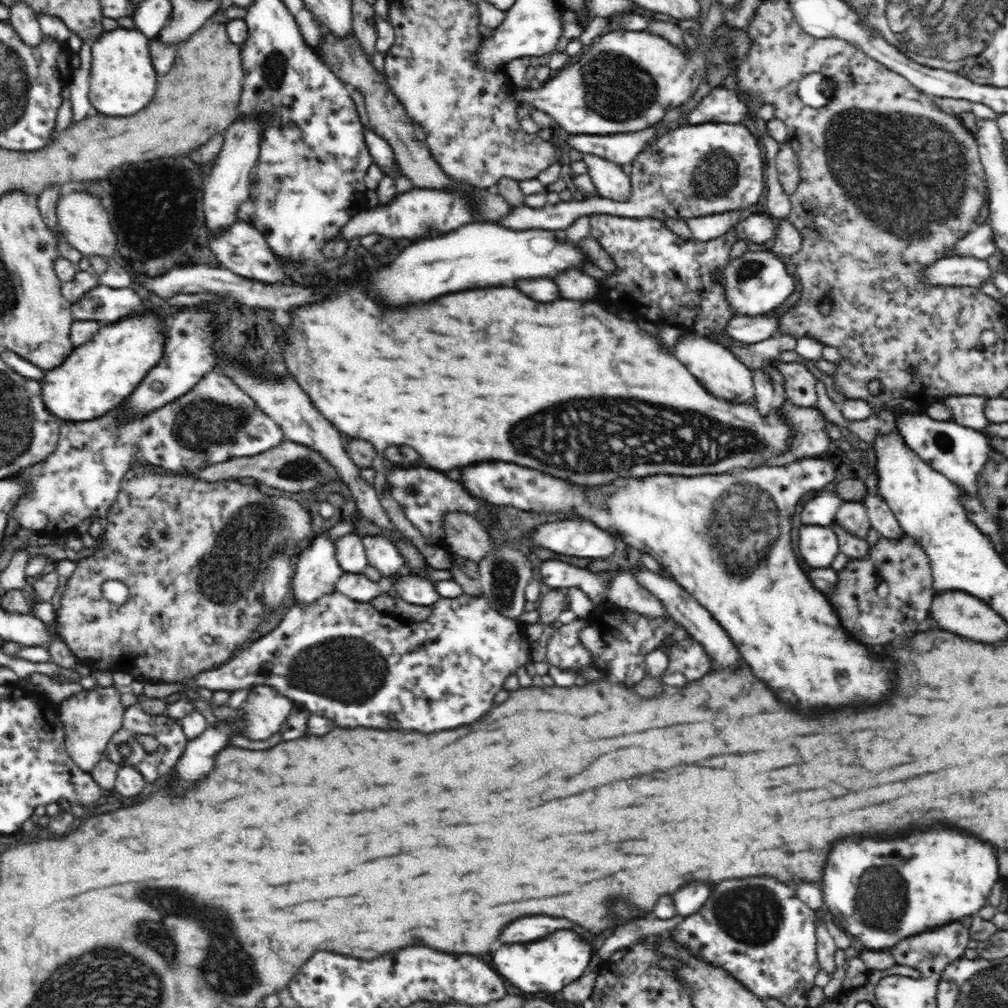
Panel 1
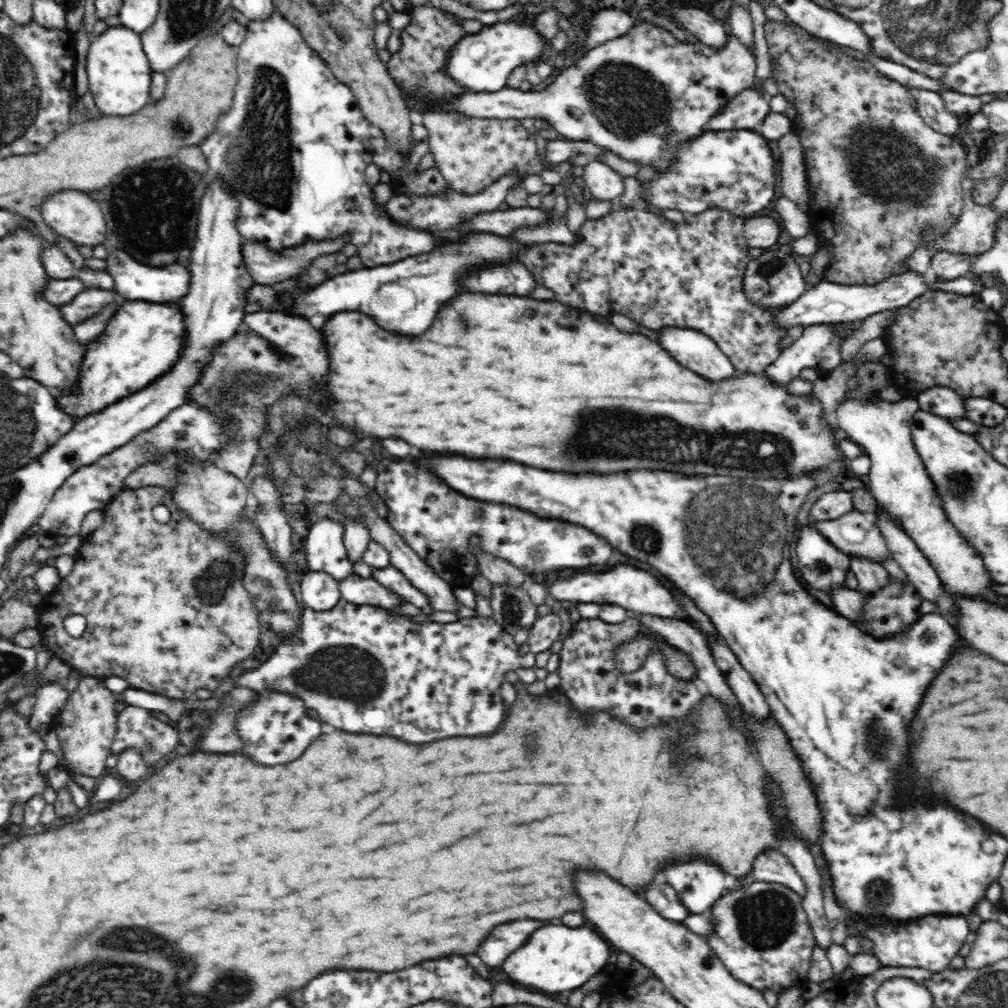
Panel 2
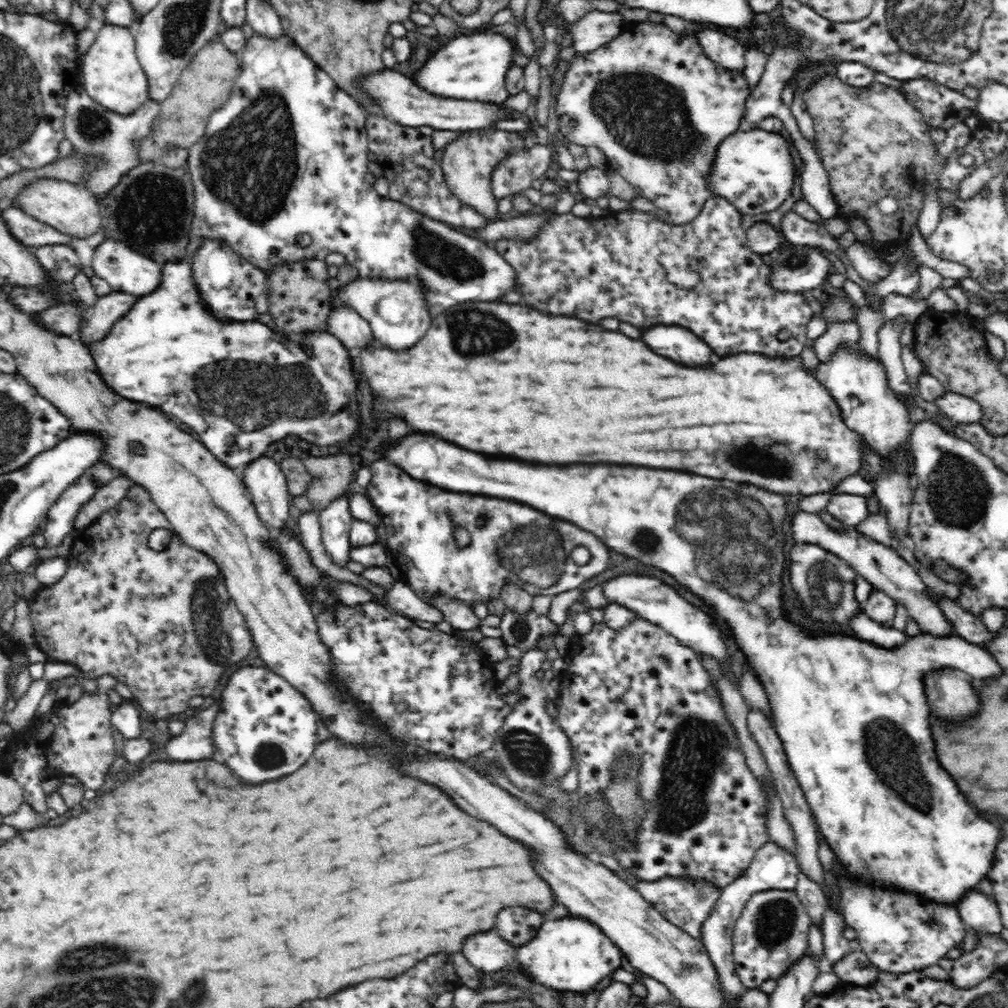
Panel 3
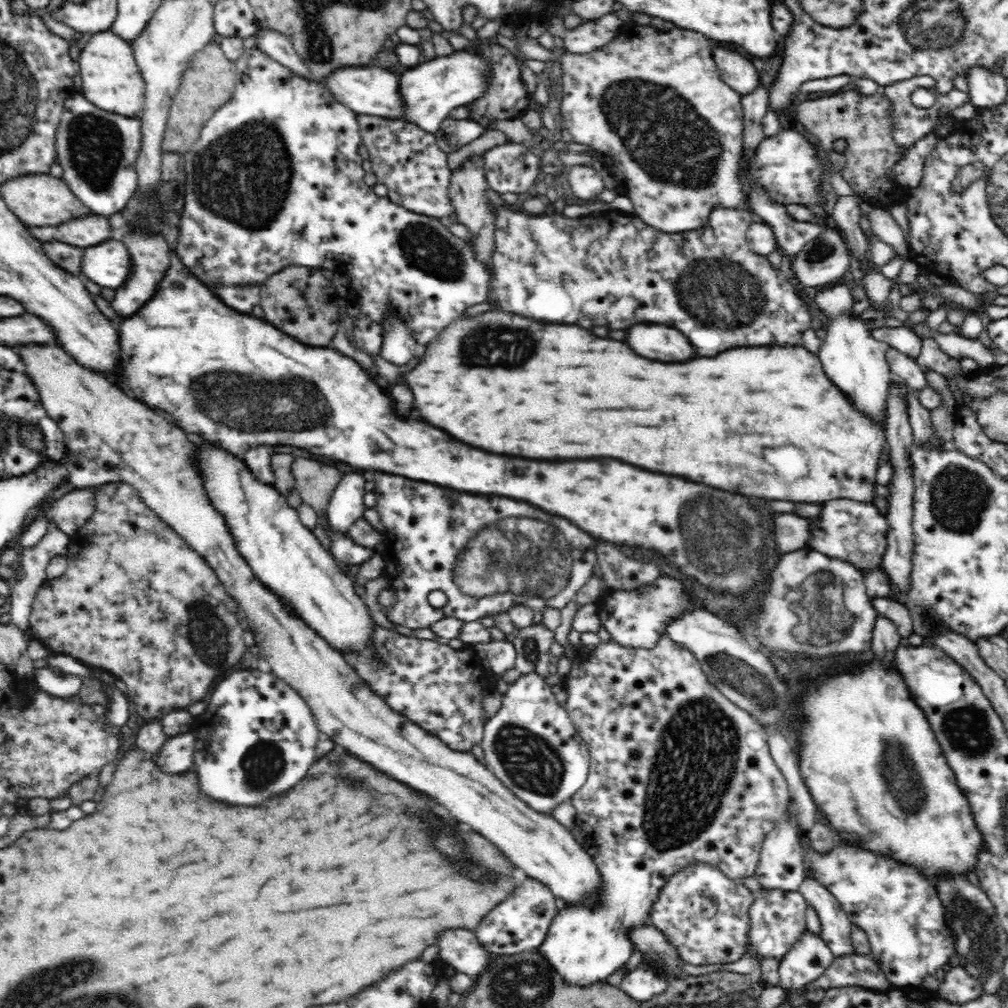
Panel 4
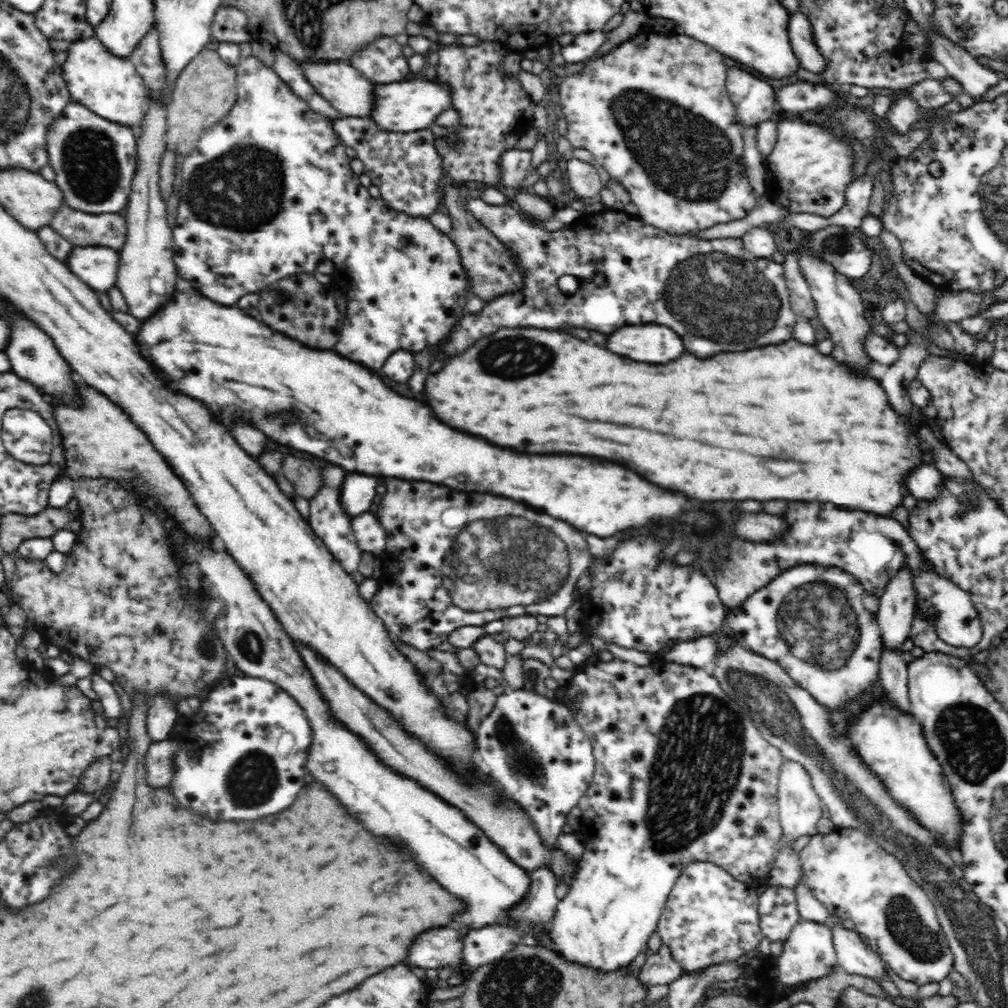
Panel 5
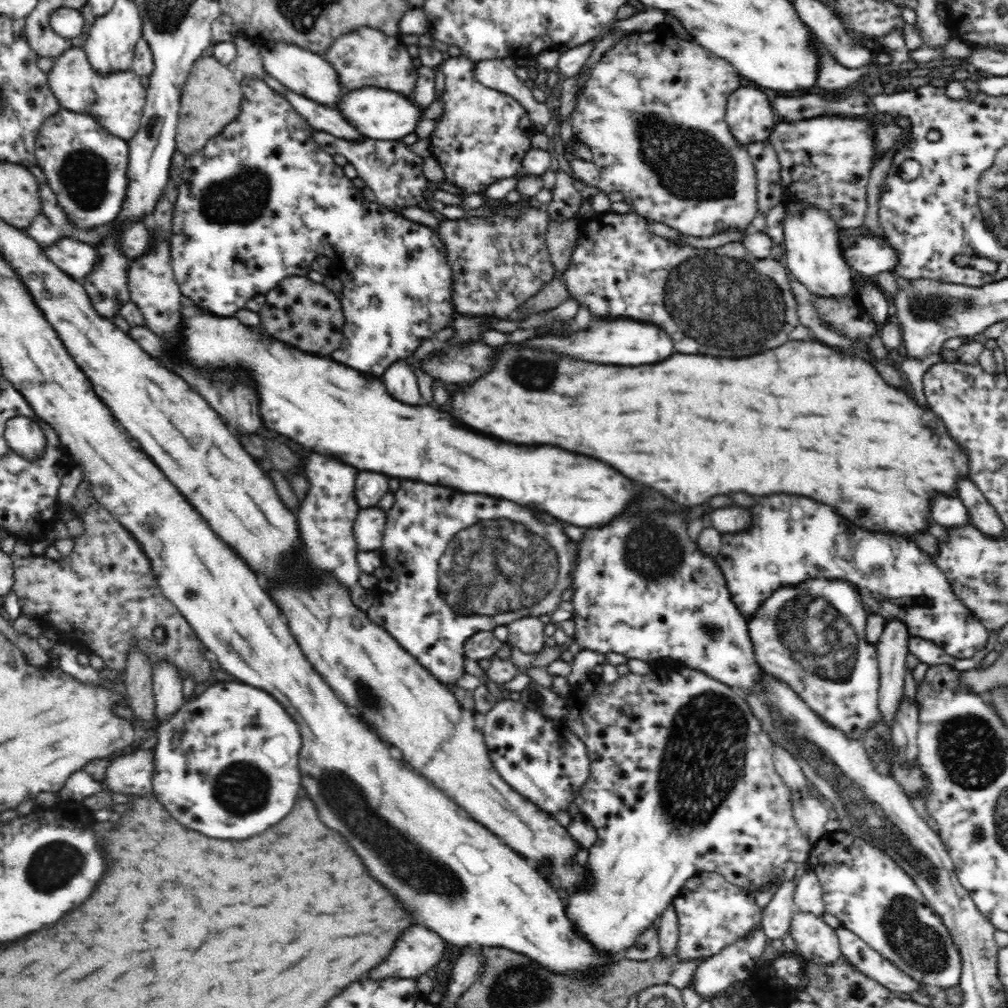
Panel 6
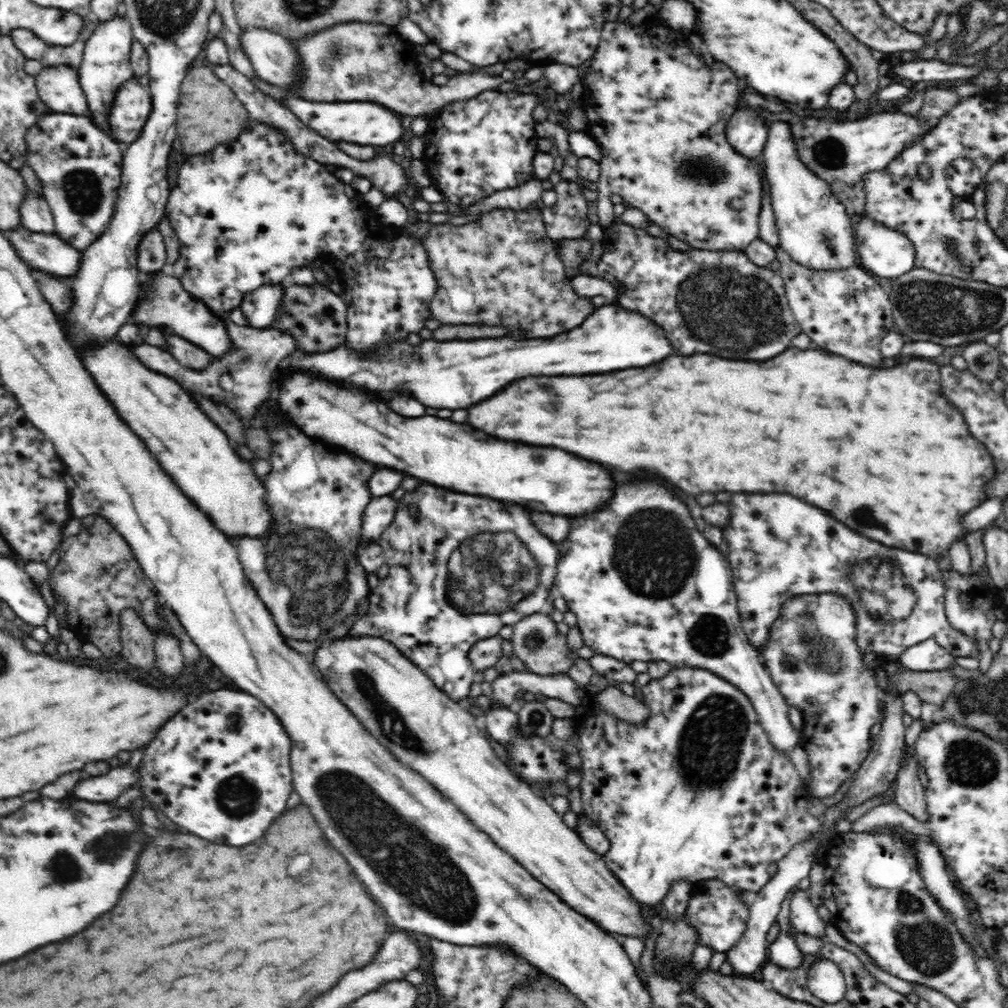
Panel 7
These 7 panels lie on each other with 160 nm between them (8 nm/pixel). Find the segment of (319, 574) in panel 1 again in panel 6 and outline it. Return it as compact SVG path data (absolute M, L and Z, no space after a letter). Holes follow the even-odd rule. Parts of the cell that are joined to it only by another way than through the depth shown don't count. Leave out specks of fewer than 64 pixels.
M361 471L356 476L354 484L354 497L360 508L376 507L378 501L389 492L389 477L382 473Z

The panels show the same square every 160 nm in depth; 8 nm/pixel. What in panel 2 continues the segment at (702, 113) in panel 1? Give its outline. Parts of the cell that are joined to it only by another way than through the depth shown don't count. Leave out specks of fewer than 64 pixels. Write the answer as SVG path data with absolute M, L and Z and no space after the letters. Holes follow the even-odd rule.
M746 88L706 122L709 130L753 130L770 112L770 104L764 100L763 89Z

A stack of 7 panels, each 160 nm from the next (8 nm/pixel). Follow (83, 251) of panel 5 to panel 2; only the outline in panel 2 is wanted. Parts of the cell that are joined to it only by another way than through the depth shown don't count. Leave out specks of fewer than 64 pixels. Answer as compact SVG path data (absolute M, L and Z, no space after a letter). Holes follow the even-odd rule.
M124 250L110 252L105 258L106 271L114 279L114 290L118 293L120 301L147 301L154 303L174 304L179 302L190 292L190 270L178 264L152 268L136 262Z

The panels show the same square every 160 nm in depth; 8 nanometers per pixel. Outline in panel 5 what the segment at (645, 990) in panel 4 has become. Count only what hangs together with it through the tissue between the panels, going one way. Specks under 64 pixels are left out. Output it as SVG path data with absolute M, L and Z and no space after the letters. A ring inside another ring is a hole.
M661 945L660 949L648 956L644 966L639 969L638 979L646 987L656 984L670 984L684 973L683 968L674 960L670 948Z

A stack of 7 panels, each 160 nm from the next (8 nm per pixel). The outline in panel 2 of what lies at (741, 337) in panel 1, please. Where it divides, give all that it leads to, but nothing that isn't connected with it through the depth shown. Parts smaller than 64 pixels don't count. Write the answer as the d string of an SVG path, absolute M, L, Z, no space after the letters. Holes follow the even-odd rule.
M904 272L900 275L890 276L887 281L876 285L834 285L830 282L819 282L814 288L806 290L799 300L786 305L783 310L774 312L773 324L779 328L794 326L810 327L830 322L851 322L852 319L866 318L883 310L898 308L910 304L914 298L919 298L930 289L928 278L935 278L935 282L944 282L933 275L920 275L920 273Z

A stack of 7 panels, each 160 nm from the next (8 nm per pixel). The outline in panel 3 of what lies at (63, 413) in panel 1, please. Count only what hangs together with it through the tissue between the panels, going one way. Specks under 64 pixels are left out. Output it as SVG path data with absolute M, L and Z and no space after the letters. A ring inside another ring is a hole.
M168 262L168 264L162 267L162 282L160 282L160 286L152 294L139 298L134 306L132 306L132 310L126 316L122 316L122 318L116 321L114 327L108 332L108 336L92 343L88 347L90 354L94 357L95 372L97 372L103 384L110 388L111 392L119 394L121 398L134 401L136 404L146 404L150 407L158 406L160 411L175 416L178 418L179 424L184 423L185 429L189 429L193 434L197 434L199 441L219 461L222 461L231 469L237 466L245 468L247 464L264 455L270 443L278 442L278 440L282 440L286 436L298 436L298 438L302 438L306 442L312 442L312 444L316 444L320 448L324 448L324 446L326 448L330 446L340 447L340 444L342 445L344 442L351 442L353 438L358 438L358 434L360 434L360 428L358 428L360 426L360 422L358 422L360 420L360 412L358 412L358 400L356 400L356 394L354 394L354 382L350 382L350 370L346 370L346 354L348 354L348 349L344 346L344 343L340 342L340 350L334 348L334 358L312 356L292 337L289 338L277 330L272 330L266 324L261 324L260 321L220 322L218 318L214 318L214 313L208 310L208 306L202 304L203 301L198 292L196 284L192 279L191 265L186 264L186 262ZM328 368L334 372L334 380L320 380L322 374ZM236 418L240 422L252 422L252 426L244 424L246 430L240 430L238 424L234 422Z

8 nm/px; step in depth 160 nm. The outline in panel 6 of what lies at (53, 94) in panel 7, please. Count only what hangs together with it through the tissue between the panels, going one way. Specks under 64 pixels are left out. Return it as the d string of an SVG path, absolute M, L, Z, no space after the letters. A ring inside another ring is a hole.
M72 46L56 59L49 74L50 90L56 95L62 108L90 115L118 138L131 139L140 128L147 89L140 83L141 75L132 70L102 73L90 64L84 47Z

